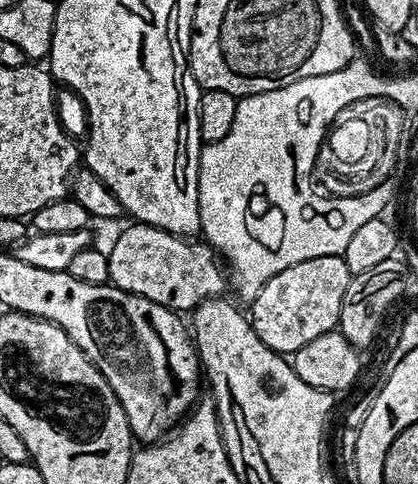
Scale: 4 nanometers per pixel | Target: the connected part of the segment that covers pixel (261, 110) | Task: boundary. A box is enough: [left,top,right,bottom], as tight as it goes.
[199,59,384,303]

